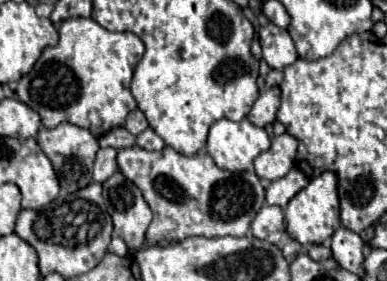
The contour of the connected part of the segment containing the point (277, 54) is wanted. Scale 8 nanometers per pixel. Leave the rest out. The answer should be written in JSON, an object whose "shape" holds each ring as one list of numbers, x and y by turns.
{"shape":[[268,24,266,28,258,30,258,36,262,46,262,56,272,70,284,70,286,66,298,60,294,42,284,28]]}

